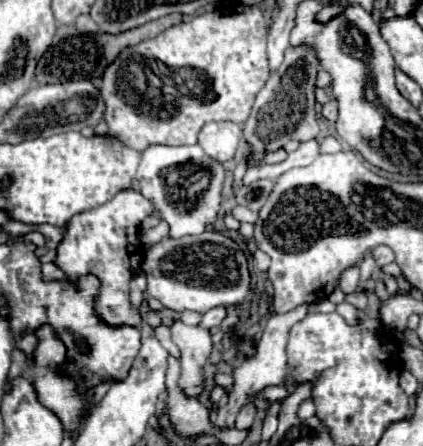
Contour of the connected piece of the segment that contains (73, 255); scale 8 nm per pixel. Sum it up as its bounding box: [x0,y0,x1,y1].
[54,190,152,328]

